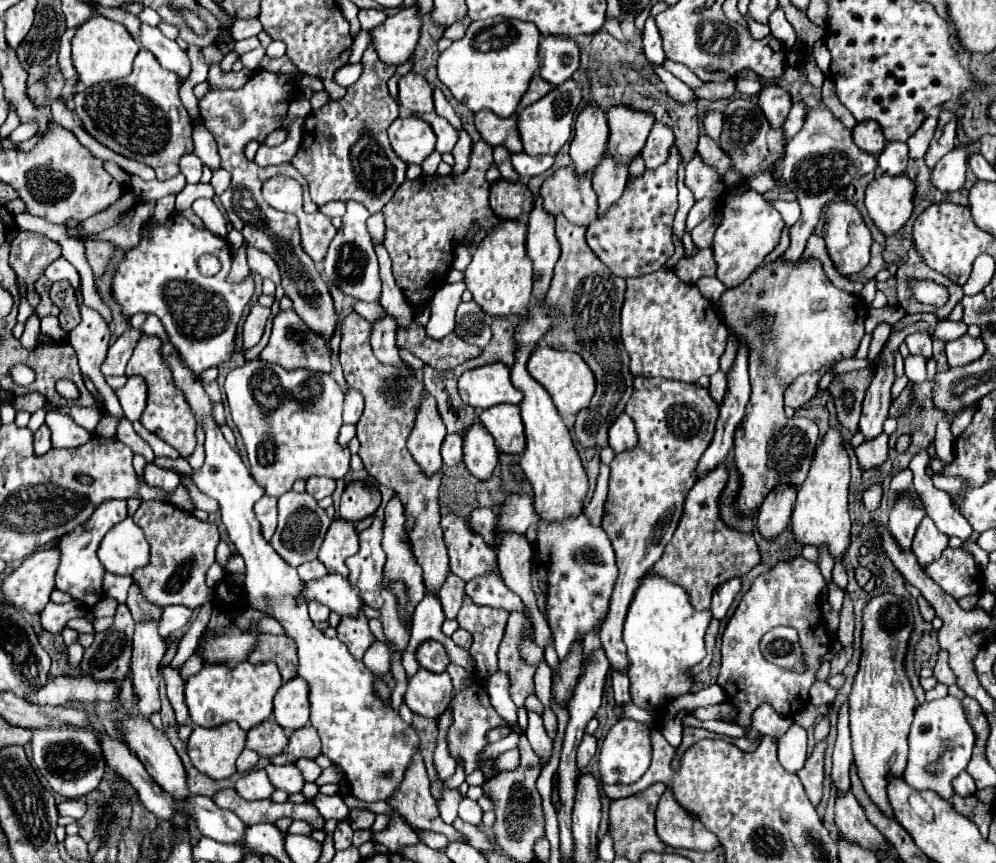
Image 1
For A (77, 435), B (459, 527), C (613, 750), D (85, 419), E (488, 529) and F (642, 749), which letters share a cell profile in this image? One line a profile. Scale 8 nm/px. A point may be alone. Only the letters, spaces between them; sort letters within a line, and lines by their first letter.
A
B
C F
D
E

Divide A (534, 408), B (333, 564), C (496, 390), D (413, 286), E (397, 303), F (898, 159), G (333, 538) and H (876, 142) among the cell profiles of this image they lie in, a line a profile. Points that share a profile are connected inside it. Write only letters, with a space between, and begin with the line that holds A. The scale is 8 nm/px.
A
B G
C
D
E
F
H

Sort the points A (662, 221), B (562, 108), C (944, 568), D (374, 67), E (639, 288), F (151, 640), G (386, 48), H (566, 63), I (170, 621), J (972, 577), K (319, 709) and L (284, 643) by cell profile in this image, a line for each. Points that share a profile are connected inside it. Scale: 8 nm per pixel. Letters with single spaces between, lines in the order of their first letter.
A
B
C J
D
E
F
G
H
I
K
L

